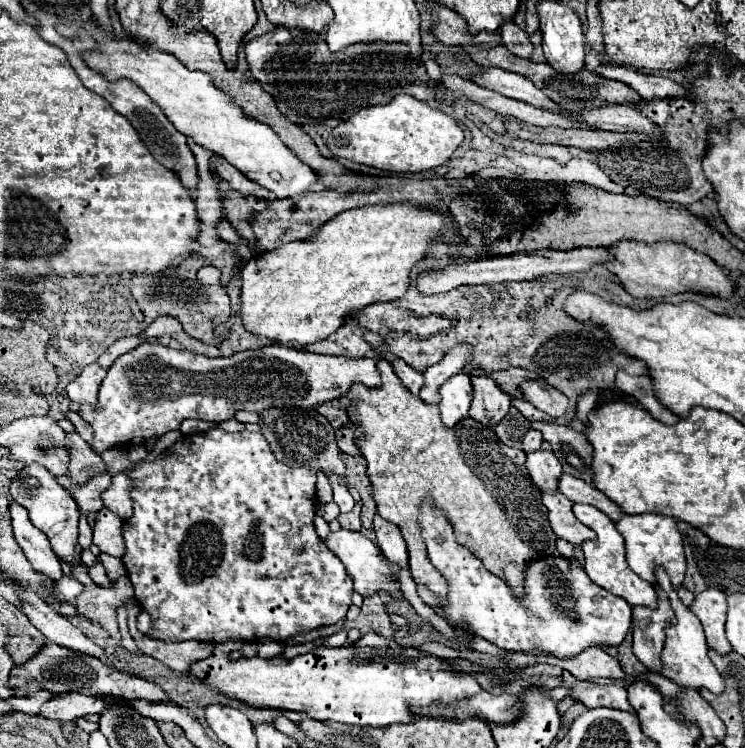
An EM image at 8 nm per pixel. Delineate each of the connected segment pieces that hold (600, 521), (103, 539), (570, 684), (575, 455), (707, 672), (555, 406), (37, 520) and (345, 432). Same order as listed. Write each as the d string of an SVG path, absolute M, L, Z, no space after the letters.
M574 504L574 516L590 526L594 532L596 532L596 540L586 540L586 544L582 544L582 550L584 550L584 556L586 556L586 564L584 564L584 570L586 574L590 576L590 580L602 588L606 588L608 592L616 594L616 596L622 596L630 606L648 606L648 608L656 608L656 590L650 582L642 580L640 576L636 576L636 572L626 564L626 550L624 550L624 540L620 536L620 532L616 530L614 522L604 514L600 512L598 508L590 506L590 504Z
M102 508L98 512L96 524L94 524L94 544L110 554L110 556L122 556L124 554L124 540L122 540L122 518L116 516L112 510Z
M566 672L562 676L562 686L550 690L548 696L554 698L556 702L560 702L564 696L572 696L574 700L580 700L582 704L586 704L588 708L606 706L606 708L634 712L634 708L630 706L628 698L626 698L624 686L618 686L618 684L600 686L600 684L592 684L592 682L580 682L580 680L574 680L574 676L570 672Z
M534 422L536 430L542 432L544 440L552 444L554 454L562 460L562 470L570 476L582 478L586 484L592 484L594 480L594 468L592 468L592 446L588 444L586 436L558 424L544 424Z
M662 566L656 568L654 576L656 576L656 586L668 594L668 600L670 600L674 614L676 614L676 624L666 628L666 640L664 640L664 650L662 650L662 662L664 662L662 676L670 678L672 682L676 682L680 686L688 686L688 688L694 688L694 690L708 688L710 692L720 694L724 690L724 682L722 682L722 676L718 674L718 670L714 668L714 664L708 658L708 646L706 646L704 630L702 630L698 616L694 616L694 612L678 598L676 590L670 584L670 578L664 572Z
M526 380L522 382L522 392L528 402L532 402L538 410L546 412L552 418L564 416L568 412L568 398L560 390L550 386L546 380Z
M30 464L22 470L18 470L16 478L12 480L10 494L12 494L14 502L22 504L28 510L32 524L48 536L50 546L56 552L56 556L64 558L68 564L76 564L78 556L74 552L74 544L78 538L80 512L78 512L78 506L76 506L72 494L66 488L62 488L56 482L56 478L50 476L50 472L46 468L42 468L42 464Z
M342 426L336 430L336 440L338 440L338 446L344 454L350 454L350 456L360 456L360 450L354 446L354 438L356 438L356 428L354 426Z

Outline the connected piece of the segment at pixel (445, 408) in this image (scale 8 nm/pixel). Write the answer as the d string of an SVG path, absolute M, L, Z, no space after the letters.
M458 372L450 376L440 388L440 416L446 426L454 426L458 420L468 416L468 408L472 402L472 384L470 376L464 372Z

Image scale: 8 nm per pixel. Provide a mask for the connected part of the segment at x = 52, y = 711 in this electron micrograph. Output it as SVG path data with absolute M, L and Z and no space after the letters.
M58 694L40 708L40 716L66 722L66 720L76 720L86 714L100 714L102 706L104 704L94 696Z

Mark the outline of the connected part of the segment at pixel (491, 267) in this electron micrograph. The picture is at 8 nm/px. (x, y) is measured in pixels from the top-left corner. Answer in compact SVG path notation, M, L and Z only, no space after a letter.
M598 246L598 248L572 248L572 250L536 250L536 252L520 252L510 256L494 256L484 260L472 260L464 264L450 264L440 272L422 274L418 278L418 290L422 294L438 294L448 292L450 288L458 288L462 284L492 284L492 282L508 282L508 280L534 280L548 274L576 274L586 272L596 264L610 264L612 250Z

